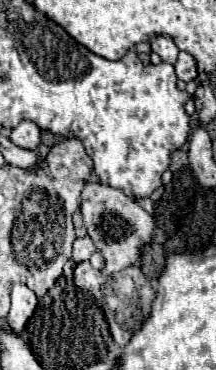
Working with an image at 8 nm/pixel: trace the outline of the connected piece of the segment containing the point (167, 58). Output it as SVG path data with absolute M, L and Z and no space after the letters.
M157 36L157 38L153 38L153 40L151 40L151 50L153 50L155 54L159 54L163 62L169 62L169 64L175 64L177 54L179 54L175 42L173 42L171 38L167 38L167 36Z

